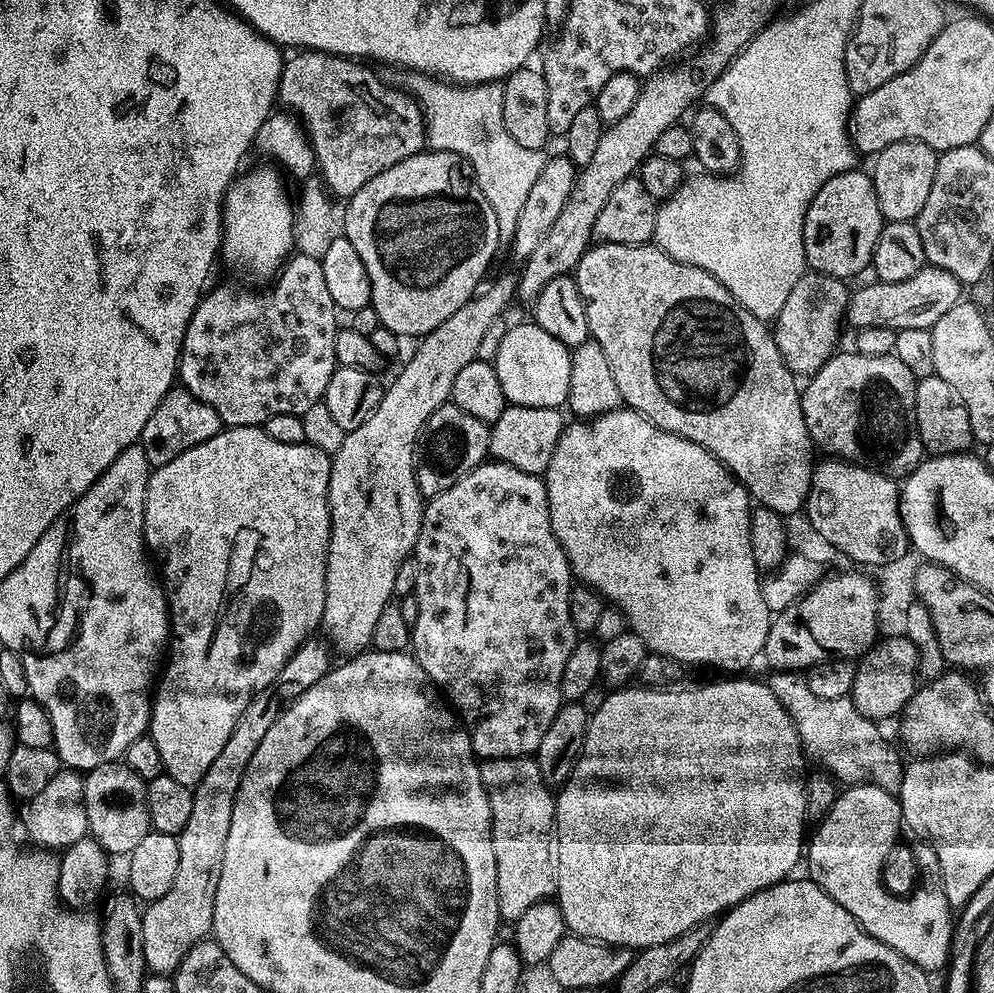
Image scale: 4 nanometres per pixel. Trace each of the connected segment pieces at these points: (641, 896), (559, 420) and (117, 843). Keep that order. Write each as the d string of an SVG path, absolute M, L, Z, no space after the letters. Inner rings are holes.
M724 678L728 680L716 680L699 685L694 688L645 688L643 686L620 686L615 690L609 691L605 695L602 707L597 712L591 713L588 718L588 729L586 730L586 738L584 745L580 751L580 759L572 767L572 775L569 776L567 782L555 793L556 797L556 833L558 834L558 878L556 879L556 895L555 899L562 910L562 918L564 919L564 927L573 936L581 936L585 940L595 940L601 944L610 944L617 948L626 948L629 950L639 950L641 948L650 948L658 946L664 942L670 942L674 938L678 938L682 934L686 934L692 928L698 928L707 925L709 922L715 921L717 917L728 911L730 908L736 907L748 897L756 892L761 892L763 888L772 888L781 880L787 880L793 875L792 872L796 868L796 863L802 860L802 840L800 844L800 820L807 821L809 819L806 810L806 771L804 772L804 764L806 765L806 757L800 746L798 738L798 730L794 726L794 722L790 718L790 714L786 714L786 710L782 706L782 702L778 702L778 698L774 698L774 690L768 688L767 683L761 680L736 680L740 678Z
M508 404L504 413L488 429L488 456L526 474L540 476L550 466L554 446L558 446L558 438L564 433L566 419L563 415L565 413L560 408Z
M113 762L91 768L84 776L84 809L88 835L99 842L109 857L127 857L151 829L148 813L148 785L127 764Z

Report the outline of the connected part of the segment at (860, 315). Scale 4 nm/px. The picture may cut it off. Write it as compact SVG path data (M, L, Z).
M926 266L914 278L906 278L906 282L882 282L876 280L872 284L864 284L860 289L853 291L848 297L848 310L846 313L847 323L853 324L853 329L861 328L894 328L897 332L902 330L918 330L919 328L932 328L955 304L961 303L962 285L958 278L954 278L952 272L941 268Z

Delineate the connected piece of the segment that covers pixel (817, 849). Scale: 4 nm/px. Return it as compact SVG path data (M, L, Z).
M874 783L854 784L845 787L824 815L823 820L815 825L816 833L812 841L806 844L807 875L822 889L842 910L846 910L857 922L867 936L874 937L878 942L890 946L899 956L905 956L925 972L935 973L935 968L943 969L948 963L952 950L954 931L952 932L953 909L948 907L948 899L943 888L935 883L917 887L911 895L906 897L895 896L884 888L881 872L887 855L901 839L902 817L900 815L900 801L892 796L887 787Z

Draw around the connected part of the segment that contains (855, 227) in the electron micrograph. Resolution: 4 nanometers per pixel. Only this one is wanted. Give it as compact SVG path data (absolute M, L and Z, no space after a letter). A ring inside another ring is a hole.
M860 171L843 172L830 178L818 190L814 202L810 202L810 210L806 210L804 253L813 272L849 278L871 265L878 234L882 234L886 221L880 212L871 175Z

